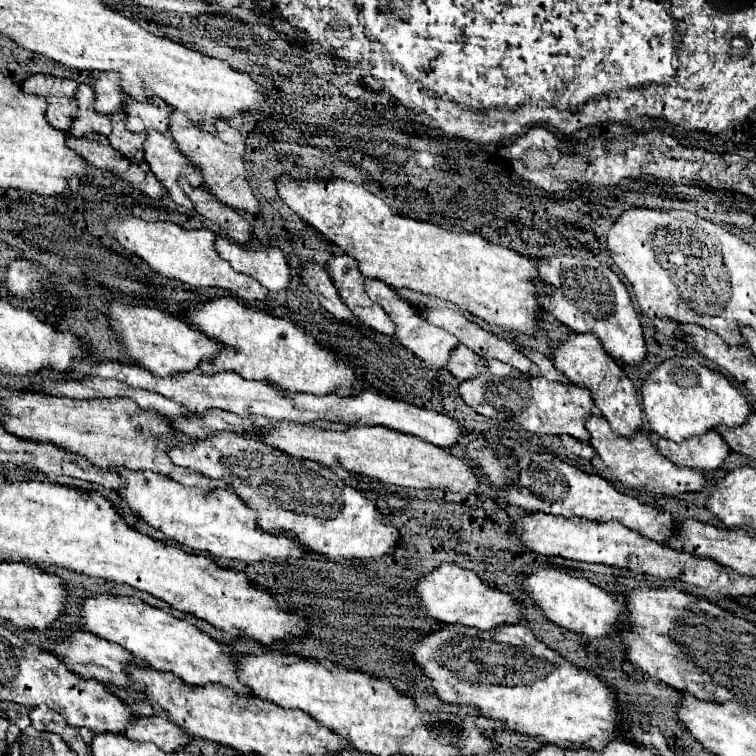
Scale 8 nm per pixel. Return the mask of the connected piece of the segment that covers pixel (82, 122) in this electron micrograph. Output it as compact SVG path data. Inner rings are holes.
M76 93L78 97L78 105L80 111L74 117L74 125L70 129L70 133L74 137L84 137L88 133L102 133L102 135L110 135L112 131L112 121L106 115L100 115L94 109L94 99L92 95L84 95L84 93Z

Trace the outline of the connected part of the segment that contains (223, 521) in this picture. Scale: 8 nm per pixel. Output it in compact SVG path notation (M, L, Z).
M108 469L108 471L110 471L110 473L116 473L116 475L124 481L124 487L118 489L116 493L118 493L120 499L132 509L132 513L134 513L138 519L142 519L146 525L150 525L150 527L154 527L154 529L158 529L158 531L162 531L168 539L180 543L180 545L182 545L184 549L188 549L188 551L206 553L206 555L214 555L214 557L226 557L226 559L240 559L240 561L288 561L288 563L294 563L298 557L302 557L302 551L304 551L304 549L302 549L294 539L274 537L274 535L270 535L270 533L266 533L266 531L260 531L258 525L256 525L256 515L254 515L254 511L248 509L248 507L240 501L240 497L238 497L234 491L230 491L230 489L212 489L212 491L206 491L206 489L202 489L202 487L184 487L184 485L176 483L174 479L168 479L168 477L158 475L158 473L152 473L152 471L130 471L130 469Z

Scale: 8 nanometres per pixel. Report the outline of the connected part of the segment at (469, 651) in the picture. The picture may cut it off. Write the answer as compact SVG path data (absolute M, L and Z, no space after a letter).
M520 623L502 625L490 631L478 631L468 625L448 625L434 633L414 639L412 661L434 683L440 701L450 705L472 705L488 721L500 721L506 727L538 737L542 743L558 747L594 747L602 749L616 737L620 715L610 689L590 671L578 669L556 651L540 643L532 631Z

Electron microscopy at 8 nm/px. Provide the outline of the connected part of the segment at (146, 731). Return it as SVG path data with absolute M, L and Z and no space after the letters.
M152 715L152 717L134 719L134 721L128 723L124 735L130 741L154 743L162 751L176 751L176 749L184 747L190 739L166 715Z

